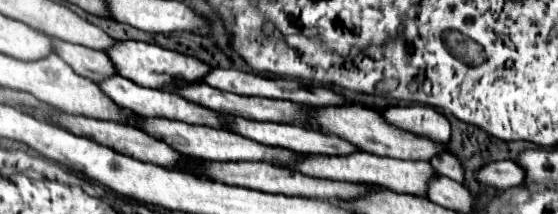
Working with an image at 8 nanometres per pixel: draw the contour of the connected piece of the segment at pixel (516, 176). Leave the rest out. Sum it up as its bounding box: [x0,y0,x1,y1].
[476,161,524,189]

